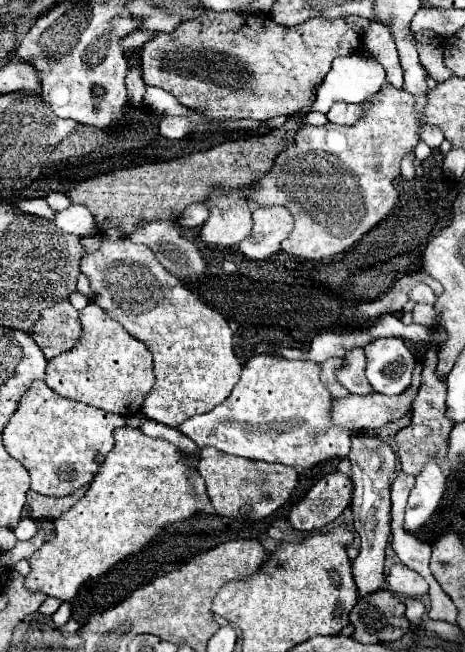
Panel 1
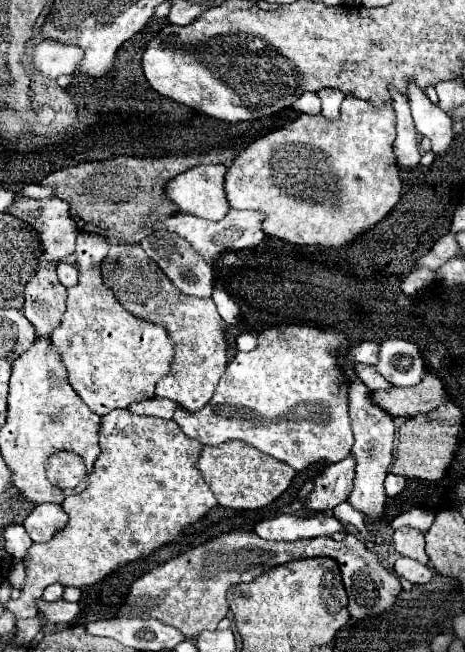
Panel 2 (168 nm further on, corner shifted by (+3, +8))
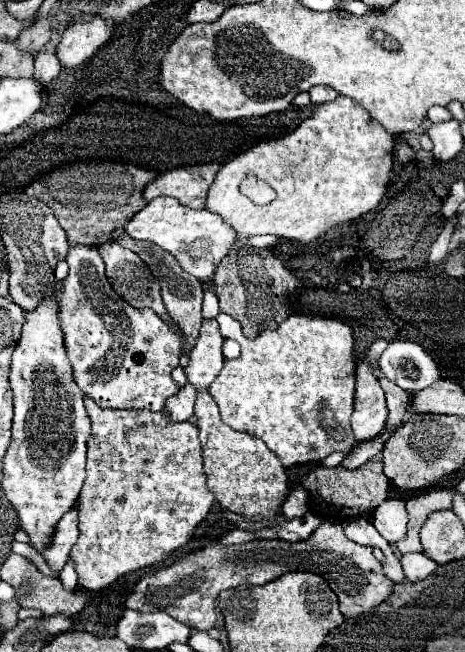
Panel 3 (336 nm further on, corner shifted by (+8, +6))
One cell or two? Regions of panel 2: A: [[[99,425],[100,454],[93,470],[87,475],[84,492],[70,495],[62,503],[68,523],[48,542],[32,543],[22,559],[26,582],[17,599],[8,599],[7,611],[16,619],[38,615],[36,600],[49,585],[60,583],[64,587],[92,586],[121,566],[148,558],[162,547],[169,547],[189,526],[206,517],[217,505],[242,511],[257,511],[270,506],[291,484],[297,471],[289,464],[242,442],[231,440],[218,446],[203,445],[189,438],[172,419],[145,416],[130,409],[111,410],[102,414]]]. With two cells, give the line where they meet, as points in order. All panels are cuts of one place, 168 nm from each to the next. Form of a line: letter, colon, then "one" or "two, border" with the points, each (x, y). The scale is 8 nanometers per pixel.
A: two, border (204, 445), (201, 448), (197, 466), (218, 504)

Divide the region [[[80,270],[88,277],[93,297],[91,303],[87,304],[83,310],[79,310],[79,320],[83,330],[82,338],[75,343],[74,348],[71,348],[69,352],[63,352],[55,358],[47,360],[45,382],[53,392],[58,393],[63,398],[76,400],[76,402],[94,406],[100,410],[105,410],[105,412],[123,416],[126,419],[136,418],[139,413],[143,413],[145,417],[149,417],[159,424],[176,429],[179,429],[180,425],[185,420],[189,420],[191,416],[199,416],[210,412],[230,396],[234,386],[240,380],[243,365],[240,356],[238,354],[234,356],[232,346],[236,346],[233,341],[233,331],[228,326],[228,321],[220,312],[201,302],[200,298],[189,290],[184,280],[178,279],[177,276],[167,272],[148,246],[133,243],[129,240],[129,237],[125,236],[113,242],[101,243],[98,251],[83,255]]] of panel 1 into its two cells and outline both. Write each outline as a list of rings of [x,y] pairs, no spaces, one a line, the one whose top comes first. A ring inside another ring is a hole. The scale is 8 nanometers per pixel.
[[[129,237],[101,243],[98,251],[83,255],[81,273],[88,277],[94,303],[104,310],[111,320],[121,324],[126,332],[141,340],[152,354],[155,377],[152,389],[143,400],[141,413],[165,426],[179,429],[191,416],[206,414],[222,404],[242,375],[240,356],[234,356],[233,331],[220,312],[200,301],[184,280],[167,272],[148,246],[136,244]]]
[[[94,303],[79,310],[79,320],[83,330],[82,338],[69,352],[47,360],[47,386],[63,398],[76,400],[126,419],[136,418],[155,381],[152,354],[141,340],[130,336],[121,324],[111,320]]]

